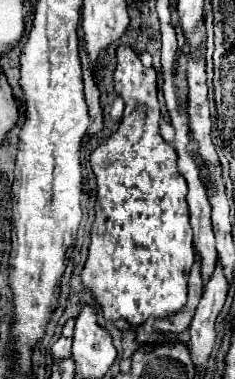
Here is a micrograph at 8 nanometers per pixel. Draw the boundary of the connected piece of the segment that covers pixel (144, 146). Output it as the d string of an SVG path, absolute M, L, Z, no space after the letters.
M126 45L116 49L114 89L124 99L126 109L118 131L90 153L92 171L96 175L98 205L90 231L92 243L80 281L92 291L106 321L114 323L124 317L132 325L140 325L150 315L166 317L186 303L188 271L194 263L194 241L190 231L190 211L186 207L186 181L176 169L176 151L158 131L160 103L156 97L156 71L144 67L140 57Z

